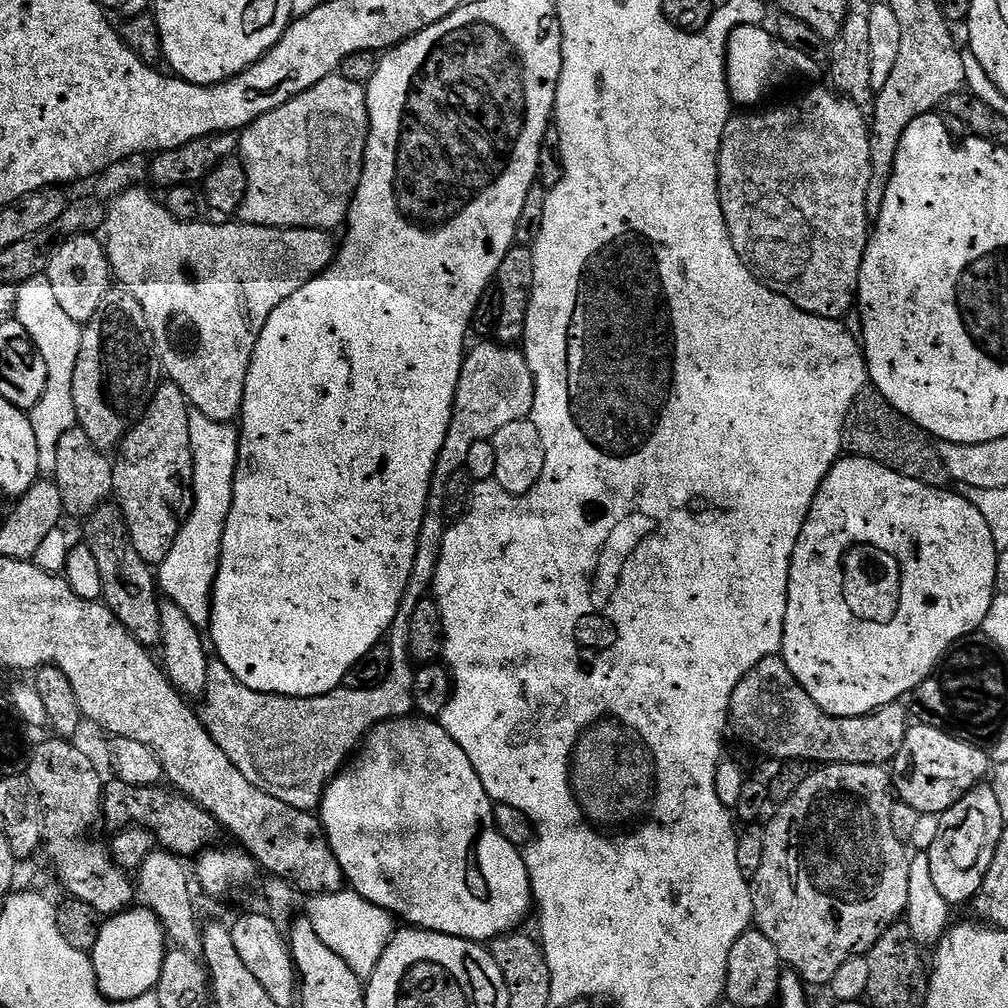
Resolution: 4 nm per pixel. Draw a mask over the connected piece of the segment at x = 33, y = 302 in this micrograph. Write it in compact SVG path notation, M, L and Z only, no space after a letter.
M47 275L35 276L17 287L16 315L14 319L24 327L26 334L30 334L38 354L42 354L42 362L46 362L46 374L48 375L46 378L46 390L42 394L40 401L30 409L30 419L34 426L34 439L38 442L40 471L44 474L52 474L56 470L58 442L61 441L62 434L66 434L66 430L77 427L76 407L74 406L74 394L72 391L74 390L74 366L78 366L78 350L80 349L82 328L81 325L74 322L74 318L70 318L70 314L66 314L66 310L62 310L58 297L54 295L54 289L50 287Z

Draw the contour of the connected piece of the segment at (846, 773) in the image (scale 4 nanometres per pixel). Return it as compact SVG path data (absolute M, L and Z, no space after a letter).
M825 764L809 771L806 782L798 786L798 790L775 809L776 817L767 821L764 828L766 838L766 851L762 853L762 866L758 866L758 874L754 877L752 888L752 914L755 927L770 942L774 942L774 950L778 950L781 965L787 966L791 971L797 972L805 985L812 984L831 985L834 974L838 974L846 962L855 956L867 957L868 951L886 934L886 930L897 923L908 911L910 898L910 859L909 849L898 838L894 838L894 830L890 827L890 810L894 803L894 785L891 775L878 764Z

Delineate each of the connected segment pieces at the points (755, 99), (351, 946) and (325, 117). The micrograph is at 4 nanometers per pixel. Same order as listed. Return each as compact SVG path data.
M743 24L730 34L728 39L728 95L733 105L756 106L760 99L783 78L784 72L792 76L801 72L804 76L812 76L818 72L818 65L806 54L798 54L798 50L790 50L786 42L782 42L775 31L759 24Z
M351 890L329 896L313 896L307 902L306 919L314 926L314 930L318 930L318 938L322 938L330 950L337 952L350 966L350 970L354 970L354 974L361 978L372 976L398 928L392 913L374 906Z
M338 74L322 78L322 82L310 86L310 90L306 90L294 97L290 102L286 102L266 114L262 114L262 118L258 118L253 124L249 124L247 128L239 133L238 156L246 170L246 198L242 202L238 213L239 219L245 224L266 226L267 228L319 228L321 230L333 230L332 228L338 227L339 224L341 227L348 219L348 211L352 205L352 199L358 190L358 182L362 178L367 145L368 93L365 85L358 82L350 82Z

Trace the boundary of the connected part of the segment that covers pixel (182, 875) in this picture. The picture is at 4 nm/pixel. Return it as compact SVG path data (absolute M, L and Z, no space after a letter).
M167 850L152 852L150 858L146 858L146 862L142 862L142 866L138 869L138 877L140 876L138 896L149 910L160 919L167 943L172 948L180 948L186 954L200 958L204 954L202 928L199 923L196 925L196 908L192 905L194 884L190 879L189 865L187 868L184 864L187 863L181 857L173 856Z

